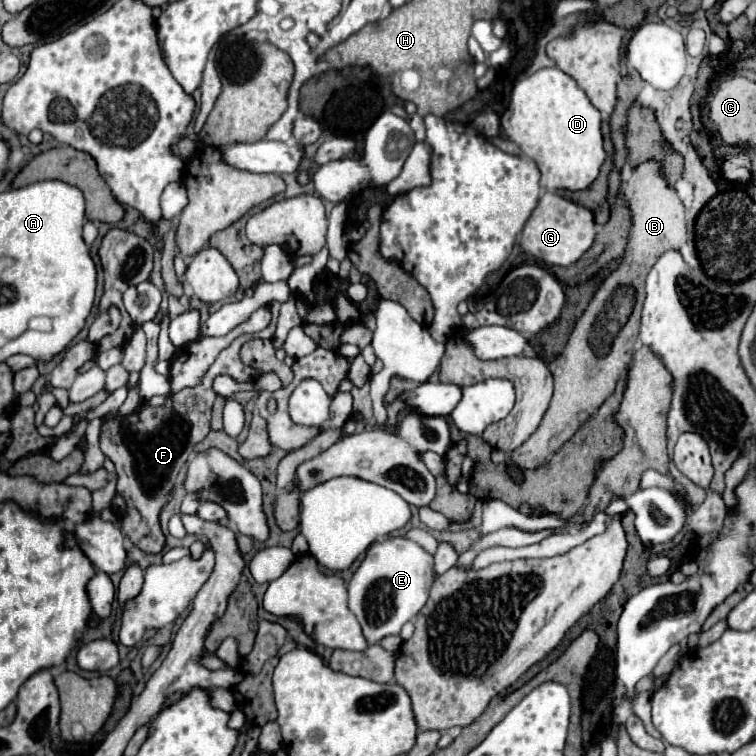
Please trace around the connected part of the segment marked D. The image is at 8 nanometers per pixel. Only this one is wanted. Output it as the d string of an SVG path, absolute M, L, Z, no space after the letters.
M539 69L531 77L519 81L511 91L511 101L501 115L501 127L505 135L521 147L521 151L533 159L541 171L541 187L547 191L587 189L599 175L599 167L605 161L603 137L601 137L601 113L591 105L587 95L577 87L577 83L565 75L561 69Z

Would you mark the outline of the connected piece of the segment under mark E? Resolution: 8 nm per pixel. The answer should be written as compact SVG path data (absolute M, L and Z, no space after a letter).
M405 537L373 543L349 581L349 609L357 617L367 643L375 645L389 635L399 635L401 627L425 605L433 581L433 557L417 543Z

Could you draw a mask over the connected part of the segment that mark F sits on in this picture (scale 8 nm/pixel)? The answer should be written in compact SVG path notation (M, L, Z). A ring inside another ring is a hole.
M271 303L271 315L273 317L267 329L255 335L241 335L227 349L223 349L215 359L215 363L205 373L201 385L193 389L183 389L179 393L171 393L165 405L161 407L153 407L149 405L149 401L143 401L131 415L123 417L115 413L105 417L105 423L99 435L101 451L115 465L117 495L121 495L127 505L125 515L121 517L123 531L139 549L147 553L159 553L165 543L165 537L159 527L159 513L161 513L161 507L169 501L171 487L175 485L177 475L185 469L189 453L211 431L211 409L217 397L217 393L213 391L213 379L217 375L231 375L237 383L249 383L253 381L253 375L261 375L261 371L245 365L239 359L239 349L251 337L259 337L259 339L273 337L277 315L279 315L279 303Z

